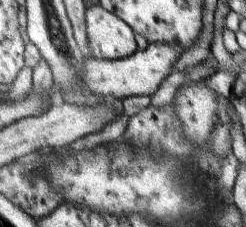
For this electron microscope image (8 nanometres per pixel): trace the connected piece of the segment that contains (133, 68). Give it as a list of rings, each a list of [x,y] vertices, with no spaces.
[[[150,44],[145,50],[136,50],[130,57],[119,60],[101,60],[86,58],[83,63],[83,88],[105,97],[122,100],[133,95],[151,96],[160,87],[160,83],[169,75],[172,66],[182,53],[181,48],[166,44]]]

